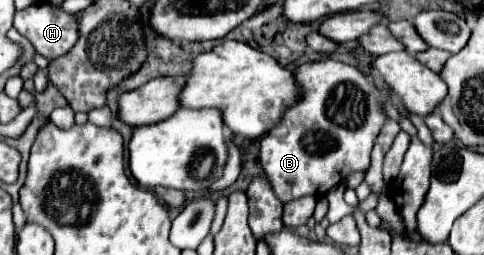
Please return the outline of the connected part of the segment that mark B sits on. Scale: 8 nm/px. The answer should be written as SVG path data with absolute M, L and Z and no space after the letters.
M338 60L304 62L294 70L294 78L300 88L300 98L284 110L280 122L260 140L260 164L272 184L274 194L282 202L290 202L306 194L324 196L332 186L342 184L350 172L366 172L370 166L370 150L374 146L376 134L388 118L382 108L382 96L378 88L350 64Z

